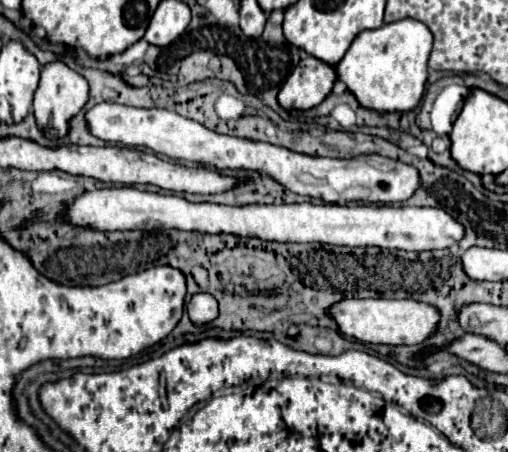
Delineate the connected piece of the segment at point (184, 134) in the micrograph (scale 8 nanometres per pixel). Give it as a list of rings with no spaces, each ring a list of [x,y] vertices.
[[[102,102],[86,112],[86,126],[92,136],[122,144],[122,146],[146,146],[158,154],[166,154],[170,158],[182,158],[190,162],[200,162],[214,166],[218,170],[252,170],[264,172],[284,184],[288,190],[300,196],[320,198],[328,204],[346,204],[346,202],[364,202],[364,204],[398,204],[406,202],[420,188],[420,172],[398,160],[370,154],[356,156],[348,160],[332,160],[332,158],[310,158],[306,154],[290,152],[282,146],[272,146],[266,142],[252,142],[244,138],[216,134],[202,124],[182,118],[176,112],[162,108],[134,108],[122,104]]]

